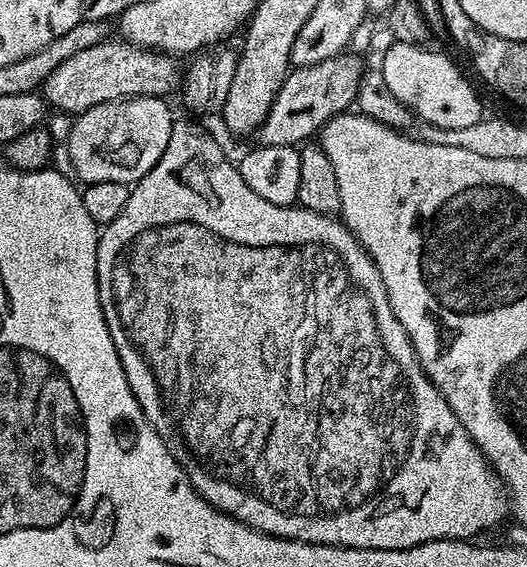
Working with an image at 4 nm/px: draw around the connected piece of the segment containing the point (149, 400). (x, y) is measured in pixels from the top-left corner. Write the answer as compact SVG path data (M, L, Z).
M181 118L174 122L167 149L163 149L163 157L159 157L159 161L140 181L132 184L127 197L127 206L123 208L123 213L119 213L119 217L115 217L115 221L104 224L97 240L97 288L99 289L103 317L107 321L107 329L111 333L111 341L115 341L115 349L119 353L123 373L127 373L127 385L131 385L131 393L135 393L135 401L139 401L147 421L162 437L169 437L176 427L181 430L182 437L189 442L189 447L193 450L194 457L197 458L197 476L191 479L192 486L196 487L199 494L212 507L219 508L228 518L237 519L240 523L246 523L248 527L262 531L264 535L274 535L277 539L297 539L300 543L322 543L328 547L354 547L360 551L363 549L402 551L403 549L411 549L415 545L430 543L436 539L472 540L474 538L472 535L499 526L504 521L505 515L507 519L510 514L511 504L501 480L497 478L493 468L489 466L485 454L473 444L473 439L455 417L451 405L447 405L447 401L438 393L437 386L425 376L425 370L421 368L421 362L413 352L413 346L403 325L399 325L399 321L391 309L387 289L383 285L383 277L373 258L365 252L361 242L349 232L348 227L340 218L333 215L321 215L317 211L308 211L306 207L300 205L280 207L279 205L271 205L271 201L263 201L263 197L259 197L259 193L247 189L247 181L243 181L238 164L234 160L232 163L225 156L225 151L217 144L216 137L208 135L199 124Z

